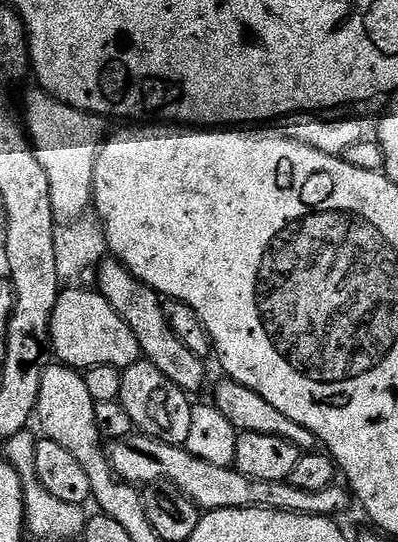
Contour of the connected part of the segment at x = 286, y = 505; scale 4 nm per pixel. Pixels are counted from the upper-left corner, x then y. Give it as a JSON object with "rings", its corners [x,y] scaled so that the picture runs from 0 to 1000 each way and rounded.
{"rings":[[[329,804],[289,814],[286,825],[274,825],[276,854],[286,873],[296,876],[309,889],[344,893],[364,900],[382,889],[427,889],[452,908],[462,908],[487,928],[497,932],[500,941],[525,945],[530,941],[570,941],[573,937],[653,937],[656,941],[691,941],[693,945],[724,945],[726,948],[751,948],[754,952],[794,952],[796,956],[827,956],[852,952],[884,934],[884,911],[867,895],[842,893],[804,908],[764,908],[759,900],[744,900],[729,887],[676,889],[673,886],[633,886],[613,878],[593,863],[565,860],[543,863],[538,856],[523,856],[492,841],[482,841],[455,823],[425,823],[410,815],[397,815],[389,808],[364,804]]]}

